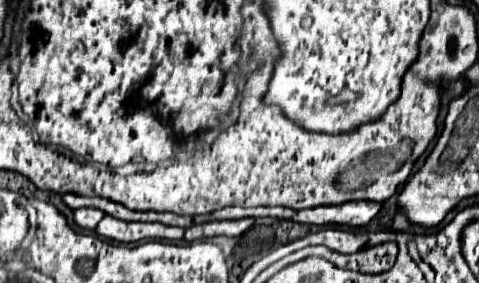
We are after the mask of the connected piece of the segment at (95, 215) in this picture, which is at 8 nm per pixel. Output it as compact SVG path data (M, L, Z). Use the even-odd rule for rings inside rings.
M78 208L74 210L74 222L80 226L80 228L88 228L88 230L94 230L98 220L104 218L104 212L96 210L96 208Z

